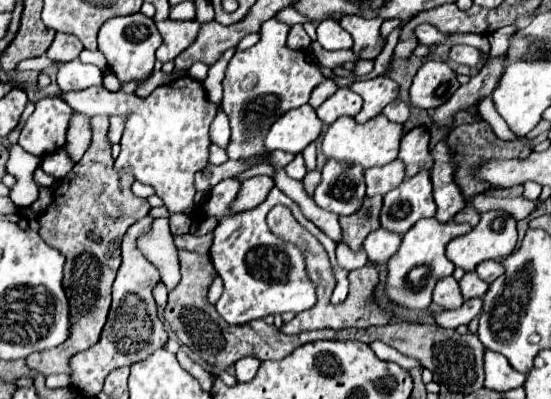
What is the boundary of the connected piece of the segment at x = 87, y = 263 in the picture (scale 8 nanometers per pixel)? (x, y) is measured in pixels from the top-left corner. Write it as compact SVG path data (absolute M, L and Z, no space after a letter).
M97 116L91 120L91 126L93 142L89 150L59 182L53 190L53 202L37 218L39 236L67 256L63 286L69 296L73 318L73 334L69 340L53 350L31 354L27 358L29 368L45 376L61 372L69 374L69 358L99 342L111 306L111 284L121 266L121 238L137 218L143 218L151 210L147 200L133 196L131 184L135 178L113 170L111 142L107 140L109 118Z

